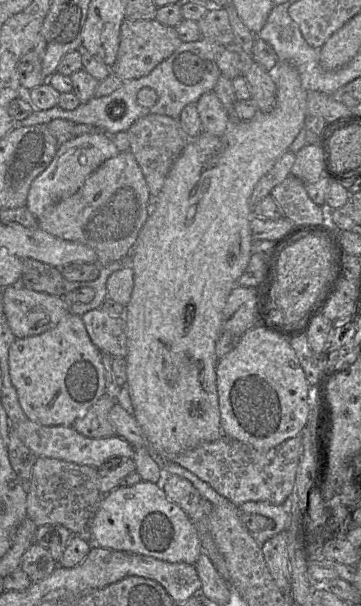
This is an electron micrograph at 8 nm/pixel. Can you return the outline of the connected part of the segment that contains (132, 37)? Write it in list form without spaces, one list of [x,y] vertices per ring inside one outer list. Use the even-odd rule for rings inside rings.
[[[126,17],[121,25],[120,46],[117,58],[110,67],[110,72],[123,81],[147,76],[182,43],[175,27],[164,25],[155,20],[155,18],[151,20],[130,20]]]

